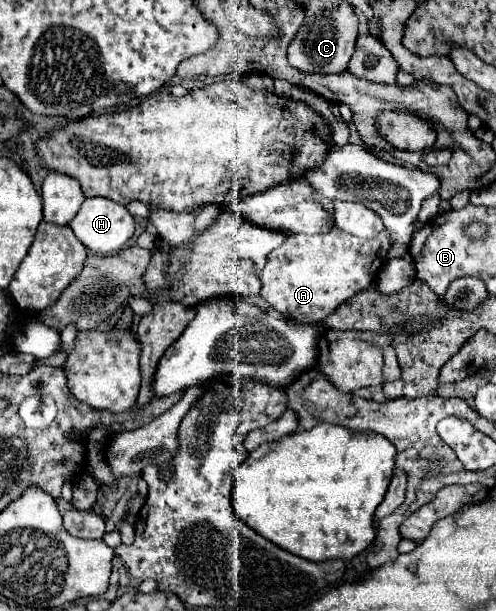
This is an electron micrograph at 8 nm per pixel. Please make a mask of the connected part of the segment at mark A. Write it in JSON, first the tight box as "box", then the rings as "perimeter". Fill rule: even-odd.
{"box":[260,227,384,323],"perimeter":[[[338,227],[318,235],[290,235],[268,255],[268,263],[260,275],[260,295],[286,319],[296,323],[318,323],[340,303],[364,287],[370,287],[382,265],[384,259],[378,255],[374,243],[348,235]]]}

